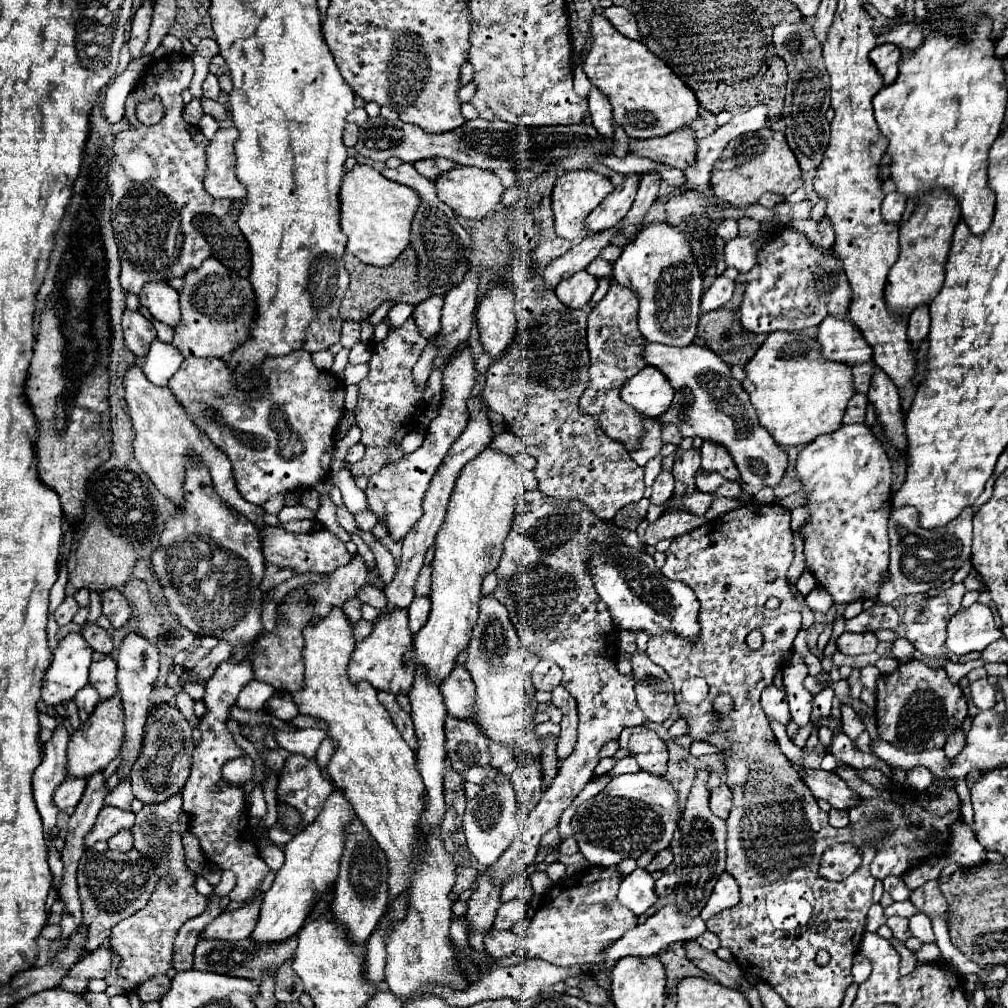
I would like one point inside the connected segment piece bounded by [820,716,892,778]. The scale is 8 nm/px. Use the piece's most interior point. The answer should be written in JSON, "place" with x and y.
{"place":[842,748]}

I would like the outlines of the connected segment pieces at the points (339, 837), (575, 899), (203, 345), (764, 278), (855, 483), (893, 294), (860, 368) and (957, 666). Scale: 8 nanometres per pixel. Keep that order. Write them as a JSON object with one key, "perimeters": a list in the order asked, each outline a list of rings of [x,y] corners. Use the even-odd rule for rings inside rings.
{"perimeters":[[[[334,790],[324,802],[322,812],[312,824],[300,830],[284,848],[284,866],[276,872],[276,880],[268,892],[264,892],[260,906],[260,920],[252,932],[258,942],[278,942],[296,934],[304,924],[308,912],[316,906],[318,896],[336,882],[340,872],[340,862],[346,846],[346,828],[356,816],[352,804],[346,800],[342,790]]],[[[594,866],[566,878],[566,882],[556,884],[544,896],[542,906],[536,910],[530,928],[526,930],[526,936],[518,936],[518,946],[512,954],[518,954],[520,958],[540,958],[554,966],[570,966],[580,962],[602,964],[602,950],[638,924],[636,914],[616,902],[616,892],[622,878],[624,876],[612,866]]],[[[216,258],[206,260],[202,268],[184,276],[184,288],[180,290],[180,308],[182,320],[178,322],[178,328],[174,328],[172,344],[176,344],[186,358],[228,358],[250,338],[250,328],[258,314],[256,296],[250,280],[232,274]]],[[[786,226],[780,232],[776,232],[770,242],[764,244],[764,248],[758,252],[756,266],[746,272],[746,290],[744,298],[740,302],[740,324],[754,334],[772,334],[776,330],[782,332],[802,332],[812,326],[818,326],[826,316],[846,320],[850,312],[852,302],[852,290],[846,280],[842,260],[834,254],[832,248],[818,248],[814,246],[802,232]]],[[[842,424],[836,432],[830,434],[822,434],[816,440],[812,440],[810,444],[806,444],[796,458],[796,472],[798,472],[798,480],[802,482],[802,492],[806,494],[806,504],[804,508],[808,510],[808,520],[804,522],[804,526],[800,528],[800,536],[804,540],[804,564],[806,570],[812,572],[812,576],[816,578],[816,584],[820,588],[824,588],[832,600],[836,604],[850,604],[854,600],[876,600],[880,588],[888,582],[888,554],[890,554],[890,542],[888,542],[888,518],[892,512],[892,504],[890,504],[890,488],[892,488],[892,460],[888,458],[882,442],[874,436],[874,432],[866,426],[866,424]]],[[[930,192],[910,220],[900,228],[900,254],[896,264],[888,272],[884,286],[884,300],[892,314],[908,318],[920,304],[928,304],[938,294],[942,286],[942,260],[946,260],[946,250],[950,248],[950,236],[958,224],[958,202],[946,192]]],[[[866,362],[866,364],[858,364],[852,368],[852,386],[856,392],[868,392],[870,386],[870,376],[874,374],[874,364]]],[[[972,660],[972,662],[968,662],[968,664],[960,664],[960,662],[946,662],[946,666],[944,666],[944,670],[946,670],[946,674],[950,676],[950,680],[960,680],[960,678],[964,678],[972,668],[978,668],[978,666],[984,666],[984,660]]]]}

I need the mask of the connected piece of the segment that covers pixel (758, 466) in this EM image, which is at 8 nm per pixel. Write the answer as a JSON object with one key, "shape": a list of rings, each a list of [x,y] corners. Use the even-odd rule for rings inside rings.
{"shape":[[[654,342],[646,344],[646,362],[660,368],[676,390],[668,412],[658,418],[660,424],[678,426],[682,438],[702,438],[724,446],[734,458],[742,482],[748,486],[780,484],[788,466],[788,454],[774,444],[770,434],[758,424],[750,400],[746,400],[746,392],[742,392],[740,382],[730,376],[728,364],[718,360],[718,356],[702,344],[678,348]]]}

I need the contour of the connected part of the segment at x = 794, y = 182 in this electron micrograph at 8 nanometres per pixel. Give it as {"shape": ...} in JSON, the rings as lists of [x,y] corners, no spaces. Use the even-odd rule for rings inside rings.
{"shape":[[[762,128],[758,132],[752,132],[750,136],[744,136],[744,138],[748,138],[748,140],[738,144],[736,148],[730,146],[712,170],[710,184],[714,188],[714,196],[722,204],[742,208],[746,204],[756,202],[764,192],[776,192],[776,194],[788,196],[796,188],[802,186],[802,182],[804,182],[802,172],[798,168],[798,162],[796,162],[792,150],[788,148],[782,132],[776,132],[772,128]],[[754,154],[758,154],[758,156],[754,156]],[[730,156],[734,156],[734,158],[730,158]]]}

